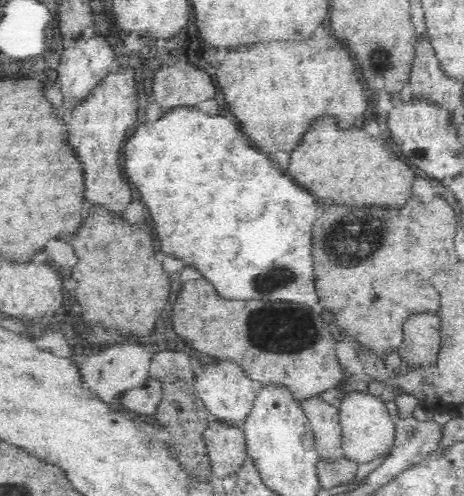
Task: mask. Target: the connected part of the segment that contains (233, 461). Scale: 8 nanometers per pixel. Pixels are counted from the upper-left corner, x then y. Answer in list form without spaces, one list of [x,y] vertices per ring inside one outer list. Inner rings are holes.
[[[211,417],[203,432],[211,471],[219,478],[226,478],[239,471],[247,458],[245,432],[229,421]]]

